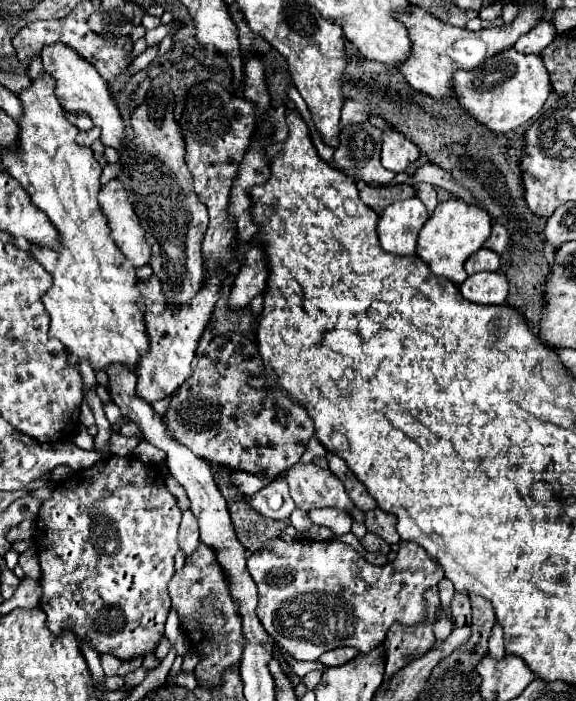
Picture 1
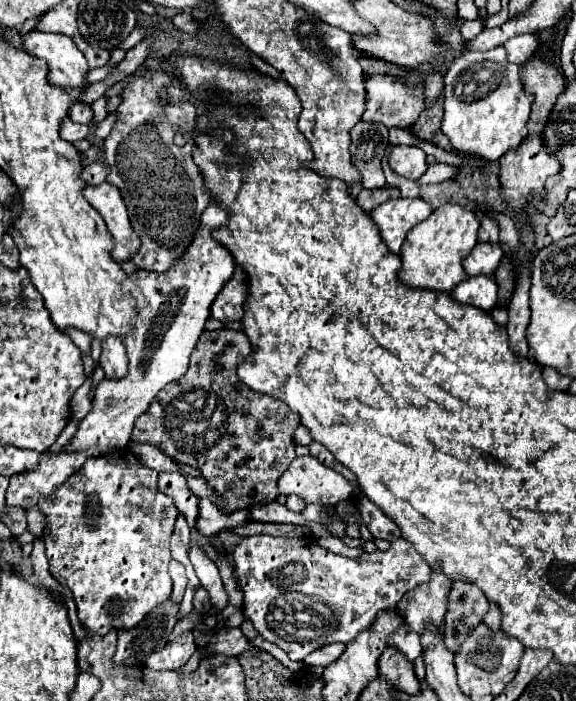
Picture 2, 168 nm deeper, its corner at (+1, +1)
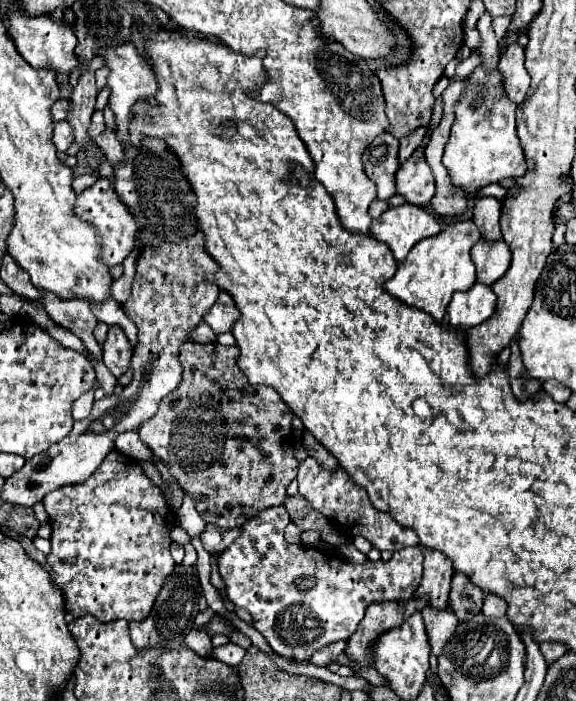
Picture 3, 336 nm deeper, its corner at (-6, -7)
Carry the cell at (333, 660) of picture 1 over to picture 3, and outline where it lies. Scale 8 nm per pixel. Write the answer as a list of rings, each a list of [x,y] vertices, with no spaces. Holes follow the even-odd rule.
[[[343,640],[335,642],[335,644],[327,644],[327,648],[321,648],[319,652],[315,652],[315,656],[311,656],[311,662],[313,662],[315,666],[327,666],[327,664],[331,664],[343,650],[345,650],[345,642],[343,642]]]

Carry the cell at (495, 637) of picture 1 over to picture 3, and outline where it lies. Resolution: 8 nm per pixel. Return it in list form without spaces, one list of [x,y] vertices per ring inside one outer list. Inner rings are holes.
[[[489,592],[489,594],[485,596],[485,602],[483,602],[481,612],[483,612],[485,616],[491,616],[491,618],[501,618],[501,616],[505,616],[505,612],[507,612],[507,602],[505,602],[501,596],[495,596],[495,594]]]

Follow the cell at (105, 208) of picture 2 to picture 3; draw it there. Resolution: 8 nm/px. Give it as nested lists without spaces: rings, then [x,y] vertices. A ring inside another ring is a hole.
[[[99,178],[91,188],[83,190],[77,200],[75,200],[75,208],[73,208],[75,216],[79,216],[81,220],[89,222],[97,228],[99,236],[101,236],[101,260],[107,266],[115,266],[121,264],[129,252],[135,246],[135,234],[137,234],[137,224],[131,218],[129,208],[123,204],[123,200],[117,196],[117,192],[113,190],[111,182],[107,178]]]

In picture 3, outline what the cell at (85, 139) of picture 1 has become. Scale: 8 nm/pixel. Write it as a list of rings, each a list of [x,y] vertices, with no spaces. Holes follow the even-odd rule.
[[[55,122],[53,144],[57,146],[59,152],[65,152],[73,144],[73,130],[71,130],[71,126],[67,122]]]

